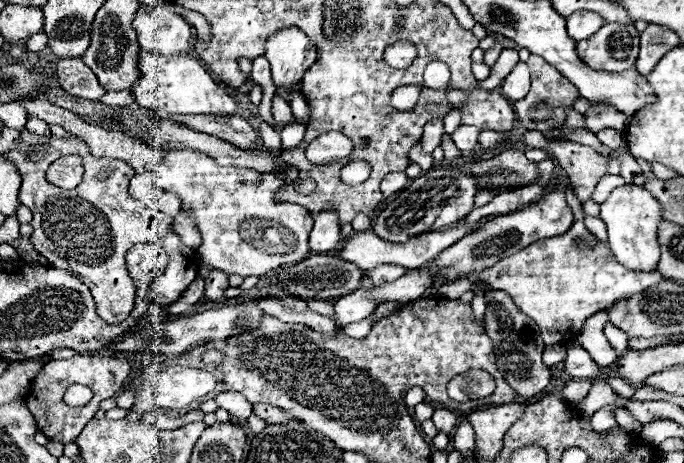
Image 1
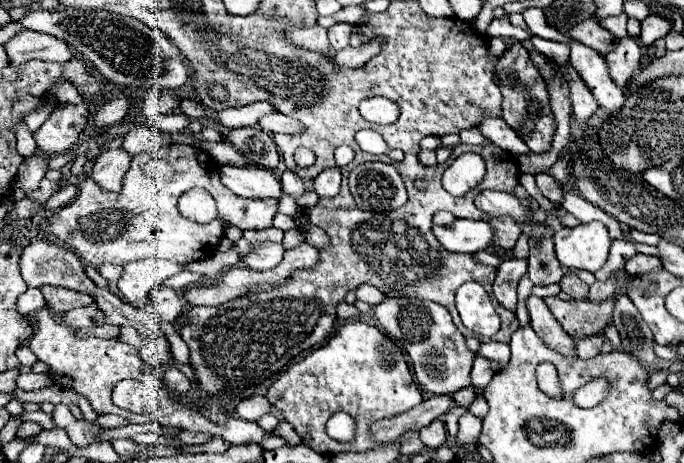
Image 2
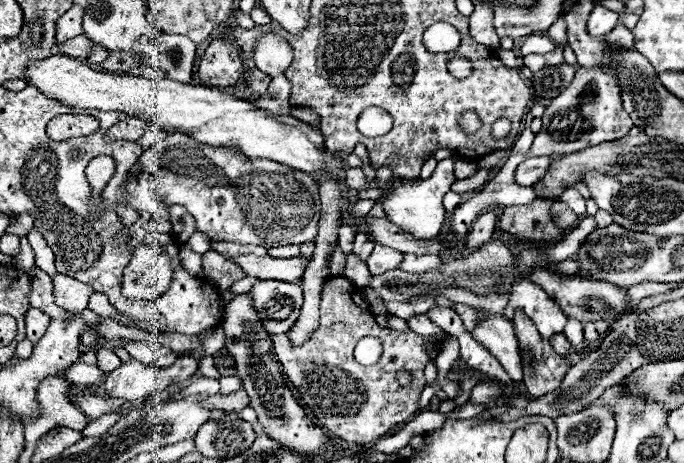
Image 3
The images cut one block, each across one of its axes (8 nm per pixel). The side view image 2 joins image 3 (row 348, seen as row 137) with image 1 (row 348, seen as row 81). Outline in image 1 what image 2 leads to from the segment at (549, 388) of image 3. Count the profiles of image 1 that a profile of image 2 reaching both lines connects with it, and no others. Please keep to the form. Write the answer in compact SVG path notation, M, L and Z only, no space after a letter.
M486 290L486 314L484 314L484 328L486 334L494 342L496 352L496 364L498 370L504 374L506 382L520 394L520 396L534 396L542 392L550 382L550 370L542 364L542 350L544 342L540 336L540 330L536 322L528 316L524 316L512 302L512 298L506 292L500 290Z

